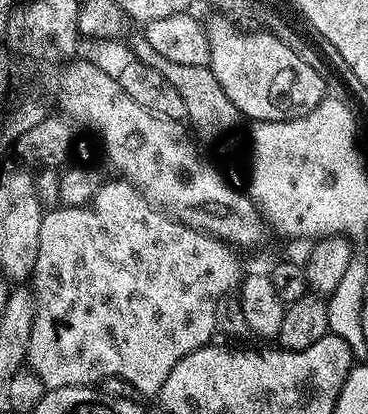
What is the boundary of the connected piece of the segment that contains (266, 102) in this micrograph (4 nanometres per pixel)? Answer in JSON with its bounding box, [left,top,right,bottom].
[209,22,327,122]

